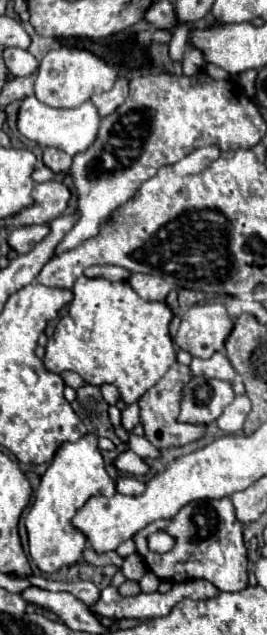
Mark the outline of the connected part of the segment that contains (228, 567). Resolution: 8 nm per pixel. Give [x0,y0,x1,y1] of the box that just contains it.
[134,497,248,591]

